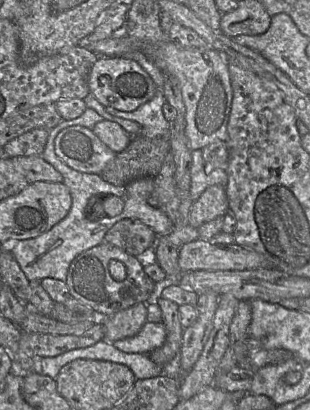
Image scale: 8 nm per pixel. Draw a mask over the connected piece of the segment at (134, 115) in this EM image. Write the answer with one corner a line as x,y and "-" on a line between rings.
157,90
148,102
142,104
133,111
120,111
106,106
109,114
137,122
141,127
154,127
158,129
169,129
169,121
164,117
162,105
166,102
162,91

